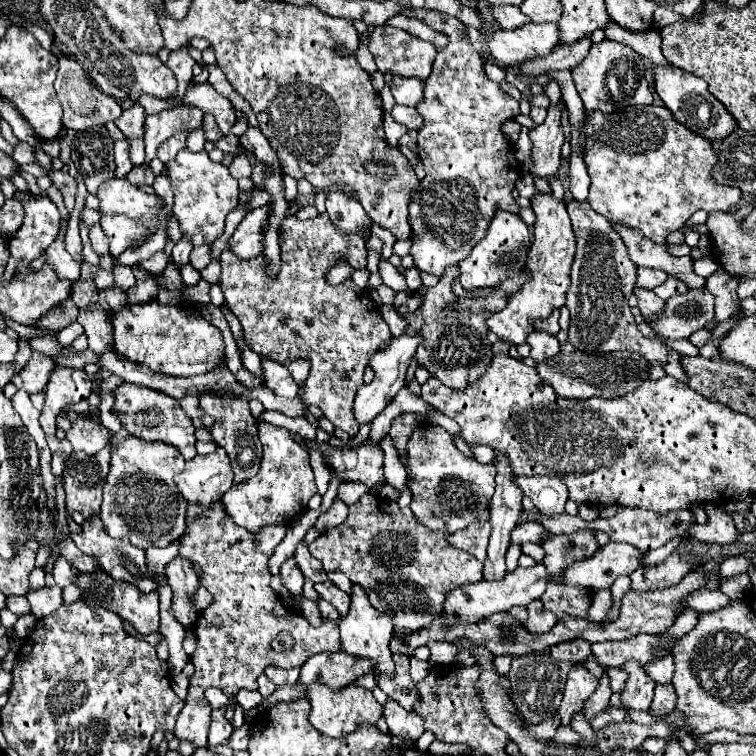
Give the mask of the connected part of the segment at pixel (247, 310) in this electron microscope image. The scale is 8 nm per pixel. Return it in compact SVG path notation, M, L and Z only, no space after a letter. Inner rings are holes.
M318 214L312 220L298 220L296 216L286 218L282 224L284 230L284 240L280 246L280 272L278 276L270 278L266 274L266 258L250 258L244 262L244 276L236 276L236 292L224 292L228 308L238 312L238 320L244 328L244 338L250 344L250 348L256 354L266 354L270 360L286 364L298 358L306 358L312 362L308 380L306 380L306 390L304 398L306 404L314 404L322 410L322 414L338 428L348 432L352 438L358 434L358 422L354 422L354 394L358 386L364 384L362 374L368 366L368 358L382 346L386 344L392 334L388 324L384 322L378 306L370 300L370 294L362 288L358 288L352 280L346 280L342 284L328 284L326 274L340 259L347 260L349 265L355 269L362 269L367 264L366 242L358 234L338 234L334 230L334 224L330 222L330 216Z

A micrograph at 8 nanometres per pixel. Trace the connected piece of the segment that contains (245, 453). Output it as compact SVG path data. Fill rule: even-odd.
M204 392L204 394L200 394L200 406L206 414L210 414L214 418L210 436L218 446L222 446L228 452L228 456L232 460L232 470L234 470L234 484L254 478L254 474L258 474L258 466L262 460L262 442L258 438L258 424L250 414L248 402L238 396Z

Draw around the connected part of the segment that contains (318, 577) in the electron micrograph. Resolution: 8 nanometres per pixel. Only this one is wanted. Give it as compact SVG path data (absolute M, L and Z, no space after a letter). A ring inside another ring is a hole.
M304 542L298 544L294 556L298 560L298 566L300 566L304 578L308 578L312 584L318 584L318 582L326 582L328 580L326 572L322 570L322 564L308 552L308 548L304 546Z

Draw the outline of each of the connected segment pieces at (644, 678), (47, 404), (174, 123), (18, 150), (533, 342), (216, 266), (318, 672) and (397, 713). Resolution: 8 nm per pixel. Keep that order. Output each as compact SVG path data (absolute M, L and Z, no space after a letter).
M626 662L626 666L620 666L620 670L628 674L628 680L620 690L622 706L634 710L650 710L656 682L648 678L648 674L642 666L638 666L638 662Z
M54 366L50 382L44 390L44 408L40 412L40 426L46 436L56 432L56 416L68 404L78 404L92 392L92 382L84 370Z
M180 104L170 108L168 112L162 110L160 114L148 116L144 132L144 142L146 142L144 166L150 166L150 162L156 158L158 146L166 138L170 138L176 132L192 132L196 128L202 128L202 122L204 122L204 112L188 104Z
M20 142L20 146L14 148L14 156L12 156L20 166L24 164L36 164L36 150L26 144L26 142Z
M530 332L526 338L526 344L530 346L530 356L536 362L544 362L550 356L556 356L560 352L560 342L556 340L556 336L550 336L546 332Z
M212 260L204 270L200 270L200 276L210 284L220 282L220 260Z
M322 652L310 656L300 674L302 684L312 684L312 682L322 682L330 686L332 690L344 688L346 684L352 684L358 676L370 672L370 660L364 658L354 658L346 652Z
M388 698L388 702L384 704L384 718L388 724L390 734L400 736L400 738L412 738L418 740L422 736L424 722L416 712L408 712L404 710L396 700Z

